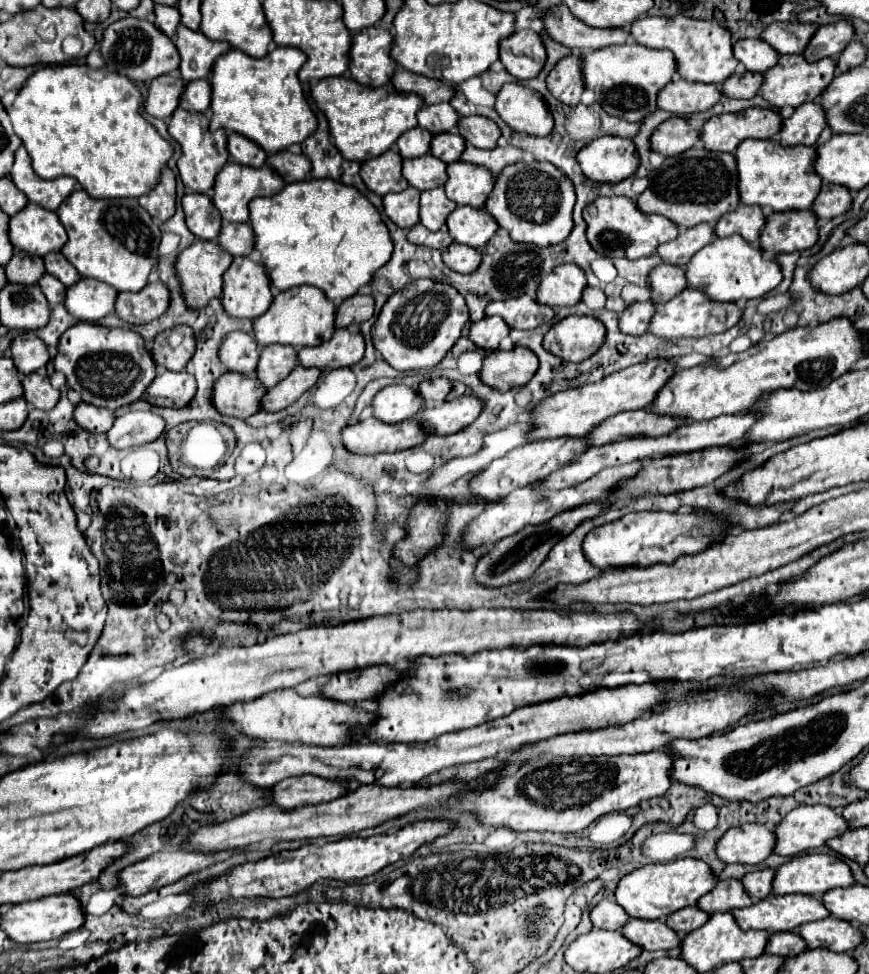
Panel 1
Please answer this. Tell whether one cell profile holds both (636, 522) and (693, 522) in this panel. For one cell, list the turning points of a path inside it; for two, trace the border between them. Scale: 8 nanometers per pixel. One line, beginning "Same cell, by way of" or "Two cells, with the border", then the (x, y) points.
Same cell, by way of (665, 519)

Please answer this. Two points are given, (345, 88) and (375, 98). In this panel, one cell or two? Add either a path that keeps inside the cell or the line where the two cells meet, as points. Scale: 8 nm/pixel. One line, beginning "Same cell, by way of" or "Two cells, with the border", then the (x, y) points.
Same cell, by way of (359, 98)

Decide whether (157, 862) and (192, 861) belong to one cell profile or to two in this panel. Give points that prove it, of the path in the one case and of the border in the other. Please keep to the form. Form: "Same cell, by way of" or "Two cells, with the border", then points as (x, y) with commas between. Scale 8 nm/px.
Same cell, by way of (174, 864)

